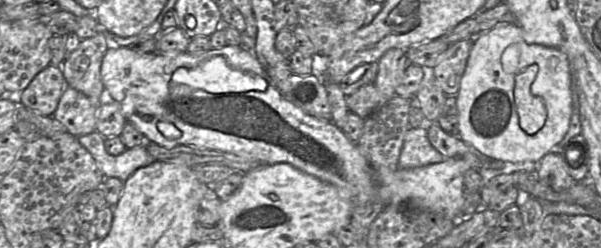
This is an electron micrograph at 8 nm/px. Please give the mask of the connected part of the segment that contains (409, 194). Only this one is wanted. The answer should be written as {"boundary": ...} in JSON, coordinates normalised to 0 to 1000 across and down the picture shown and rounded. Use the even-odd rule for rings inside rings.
{"boundary":[[[195,185],[183,190],[176,202],[166,274],[168,319],[175,359],[175,391],[196,411],[201,448],[211,492],[218,496],[243,556],[243,573],[256,573],[275,597],[290,597],[298,585],[321,589],[328,597],[343,597],[348,605],[371,609],[404,629],[416,645],[424,645],[436,661],[456,665],[461,657],[484,661],[491,677],[524,710],[532,726],[552,742],[569,770],[574,798],[586,802],[596,782],[626,786],[641,827],[644,823],[672,823],[686,839],[709,847],[720,859],[735,863],[749,887],[765,887],[770,879],[770,770],[772,770],[772,706],[780,681],[792,681],[805,714],[805,738],[810,710],[820,710],[832,698],[837,681],[850,677],[837,657],[819,649],[785,609],[770,633],[740,641],[734,657],[717,661],[702,673],[671,681],[662,673],[657,685],[634,677],[631,706],[624,710],[616,661],[597,609],[592,577],[586,573],[569,520],[562,516],[552,488],[532,480],[517,464],[499,431],[479,403],[468,367],[456,343],[443,282],[429,242],[429,234],[416,206],[399,185],[376,185],[364,198],[353,198],[336,214],[286,210],[270,214],[265,206],[253,214],[240,214],[223,190]]]}

